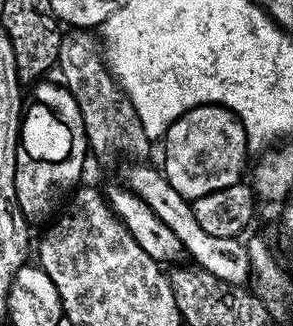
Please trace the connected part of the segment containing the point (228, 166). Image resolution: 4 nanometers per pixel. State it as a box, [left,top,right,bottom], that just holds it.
[166,106,248,200]

